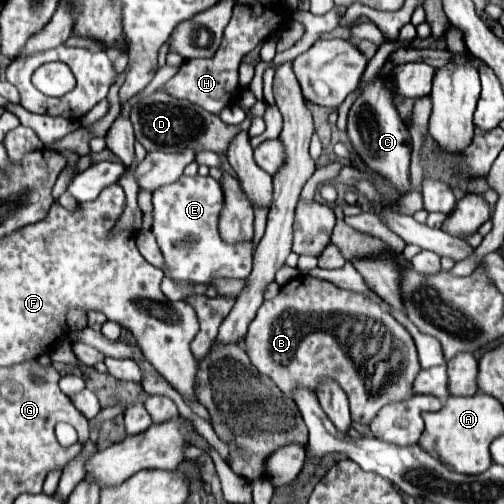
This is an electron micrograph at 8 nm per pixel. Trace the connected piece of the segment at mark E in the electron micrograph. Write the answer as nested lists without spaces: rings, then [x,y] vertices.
[[[182,177],[176,183],[160,187],[154,197],[152,233],[166,259],[166,275],[172,279],[188,279],[208,283],[216,277],[248,277],[253,266],[253,243],[230,247],[220,239],[218,215],[222,211],[222,185],[212,177]]]

